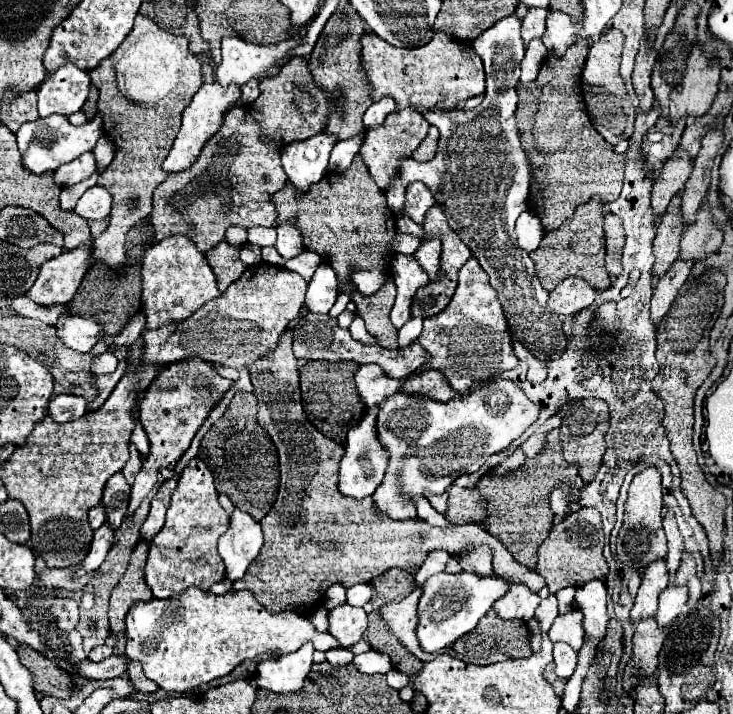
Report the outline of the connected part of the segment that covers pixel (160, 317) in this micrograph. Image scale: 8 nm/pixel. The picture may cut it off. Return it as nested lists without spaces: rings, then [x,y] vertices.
[[[169,235],[153,245],[141,267],[143,277],[143,309],[147,315],[147,329],[161,327],[163,323],[183,321],[195,313],[203,303],[217,299],[221,293],[215,283],[215,275],[205,261],[203,253],[197,251],[195,243],[185,235]]]

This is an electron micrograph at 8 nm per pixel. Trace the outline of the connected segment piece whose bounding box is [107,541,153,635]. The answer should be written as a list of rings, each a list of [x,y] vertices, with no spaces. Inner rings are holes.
[[[139,541],[135,545],[129,567],[127,567],[125,575],[121,577],[119,585],[111,593],[107,615],[109,615],[109,629],[111,629],[113,635],[123,635],[125,633],[125,615],[131,609],[133,603],[153,599],[153,593],[147,587],[145,573],[143,573],[145,561],[147,561],[147,551],[149,551],[147,541]]]

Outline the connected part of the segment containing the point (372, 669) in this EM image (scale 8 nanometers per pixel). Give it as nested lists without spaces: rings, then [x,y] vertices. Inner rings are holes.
[[[373,649],[363,653],[363,657],[355,657],[353,665],[357,667],[359,673],[365,673],[365,675],[375,675],[375,673],[385,675],[391,671],[391,661],[387,659],[387,655],[379,655]]]

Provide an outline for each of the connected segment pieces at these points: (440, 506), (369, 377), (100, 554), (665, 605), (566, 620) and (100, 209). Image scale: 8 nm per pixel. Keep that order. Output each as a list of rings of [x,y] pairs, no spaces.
[[[425,491],[424,496],[429,500],[431,505],[439,512],[444,513],[447,509],[448,493],[434,495],[429,491]]]
[[[361,365],[355,371],[355,383],[367,407],[383,403],[387,395],[393,395],[401,389],[401,381],[387,377],[379,365]]]
[[[103,523],[95,535],[93,535],[93,543],[91,543],[91,551],[87,555],[87,559],[79,565],[81,571],[95,571],[101,567],[101,563],[105,561],[109,549],[113,547],[113,539],[115,539],[115,529],[109,523]]]
[[[671,585],[659,595],[659,609],[657,609],[657,623],[661,627],[667,627],[675,621],[675,617],[681,613],[683,605],[687,603],[687,587]]]
[[[567,611],[559,615],[559,619],[555,619],[549,629],[549,639],[553,643],[557,641],[569,643],[575,651],[579,651],[583,645],[583,635],[585,635],[581,619],[583,619],[581,611]]]
[[[95,185],[83,193],[73,211],[83,219],[105,219],[111,213],[111,203],[113,199],[107,193],[107,189]]]

